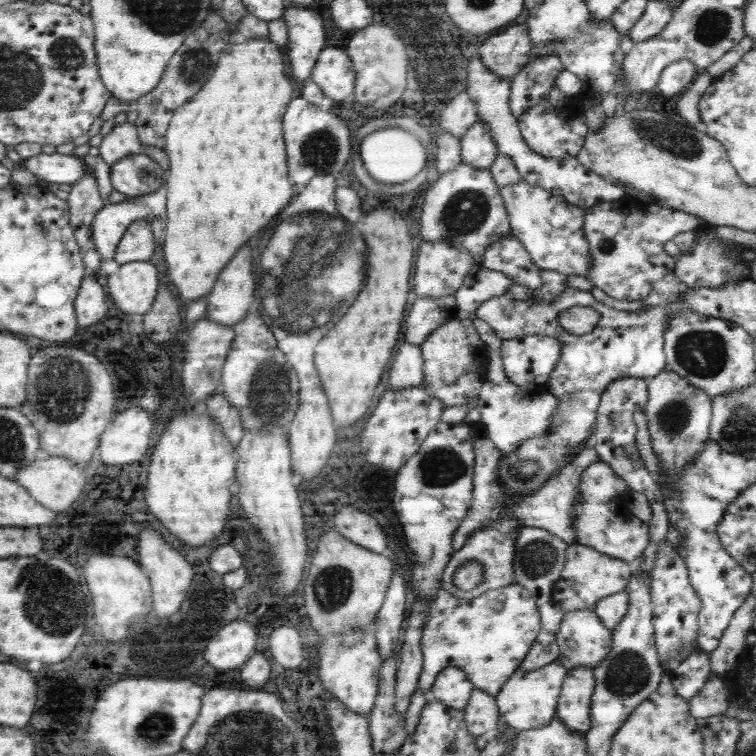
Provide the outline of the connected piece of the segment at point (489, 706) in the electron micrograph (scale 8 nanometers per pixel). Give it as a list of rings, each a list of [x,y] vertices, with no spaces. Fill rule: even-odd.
[[[478,688],[473,689],[464,715],[468,731],[475,738],[496,732],[502,721],[495,697]]]

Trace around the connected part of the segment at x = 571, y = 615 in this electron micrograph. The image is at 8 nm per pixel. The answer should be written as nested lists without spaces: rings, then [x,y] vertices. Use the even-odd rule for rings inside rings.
[[[592,609],[565,611],[555,639],[556,646],[559,647],[557,661],[568,671],[576,667],[594,668],[602,663],[602,660],[610,652],[610,647],[613,644],[613,632],[602,624]]]

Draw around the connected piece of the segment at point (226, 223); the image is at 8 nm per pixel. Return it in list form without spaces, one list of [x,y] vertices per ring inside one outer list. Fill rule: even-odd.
[[[262,38],[232,42],[230,53],[220,52],[218,68],[206,86],[190,102],[178,106],[169,122],[164,146],[169,158],[168,226],[162,250],[170,282],[187,303],[206,297],[238,248],[266,229],[296,195],[287,170],[282,124],[293,90],[285,50]]]

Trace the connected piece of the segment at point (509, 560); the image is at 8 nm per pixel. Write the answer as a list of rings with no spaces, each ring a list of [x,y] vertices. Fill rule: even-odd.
[[[508,512],[508,514],[500,514],[500,520],[486,526],[486,528],[478,528],[466,542],[462,545],[460,550],[453,551],[443,575],[441,576],[441,588],[446,589],[450,594],[461,599],[476,599],[480,598],[485,592],[492,589],[502,588],[516,583],[516,576],[514,574],[514,558],[516,550],[516,538],[520,535],[520,526],[518,520]],[[468,560],[478,560],[484,568],[484,575],[482,576],[482,583],[471,590],[462,590],[454,586],[454,572],[468,562]]]

